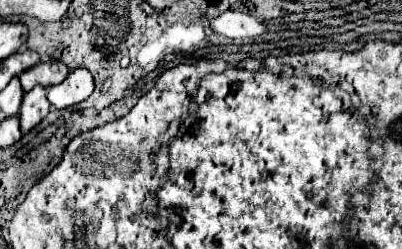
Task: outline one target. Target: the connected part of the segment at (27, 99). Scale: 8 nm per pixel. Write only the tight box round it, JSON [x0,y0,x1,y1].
[19,86,49,134]

